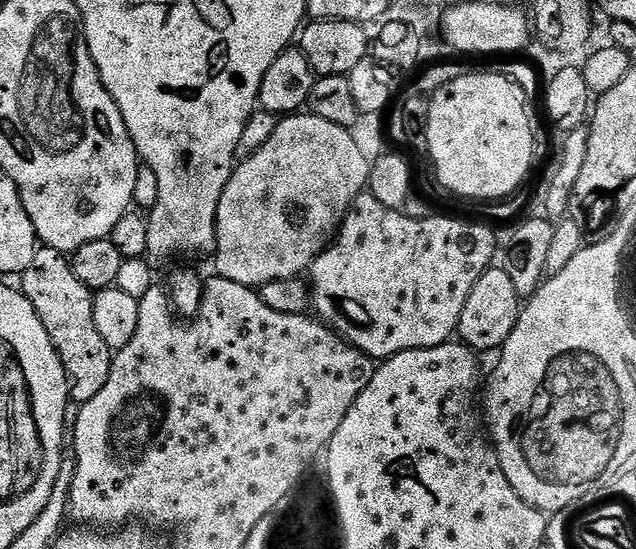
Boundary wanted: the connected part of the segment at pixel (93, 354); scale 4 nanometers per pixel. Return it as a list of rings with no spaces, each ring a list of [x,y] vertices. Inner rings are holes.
[[[40,246],[35,250],[33,262],[25,269],[21,283],[23,296],[37,309],[37,317],[41,317],[41,325],[45,325],[45,333],[49,333],[61,357],[67,382],[71,384],[70,402],[82,405],[93,401],[93,397],[105,389],[105,381],[109,381],[113,358],[93,321],[93,292],[81,285],[77,273],[73,273],[70,258],[52,247]]]

